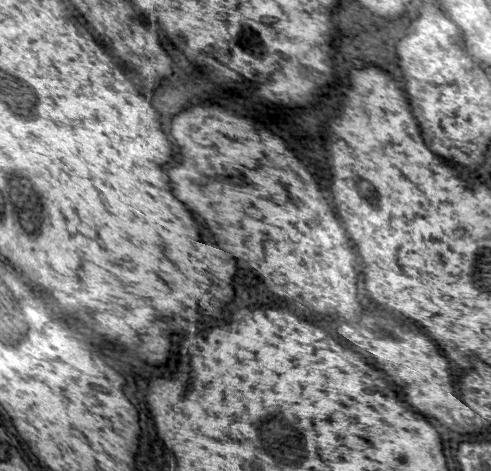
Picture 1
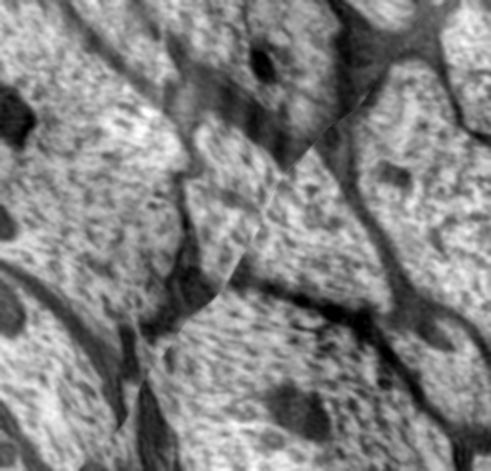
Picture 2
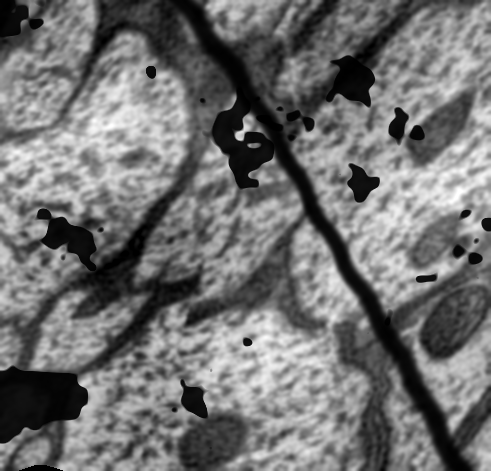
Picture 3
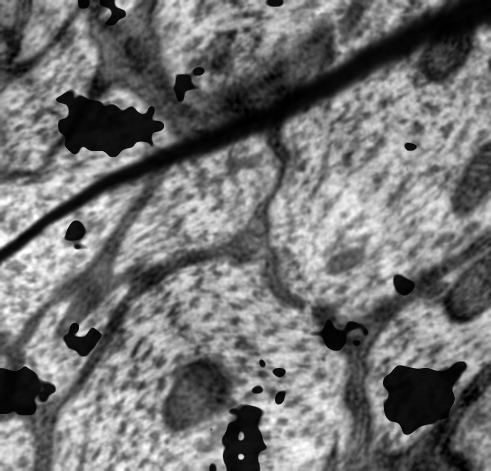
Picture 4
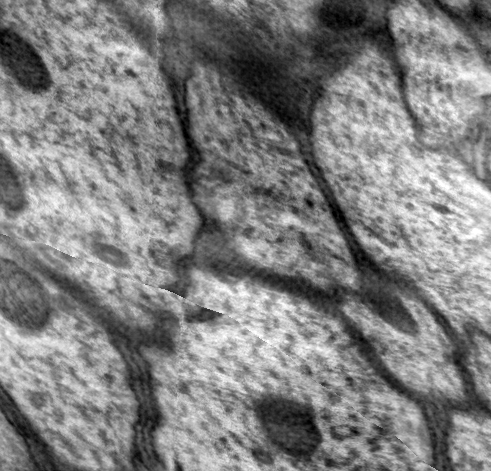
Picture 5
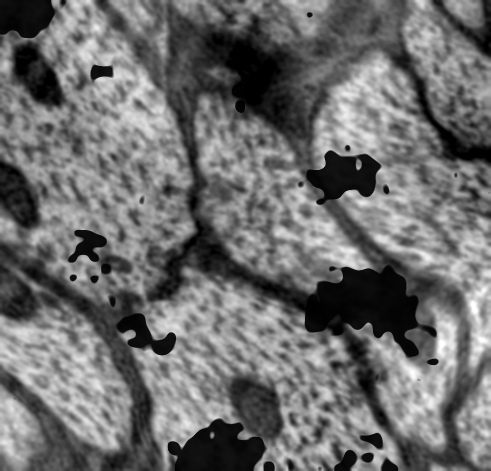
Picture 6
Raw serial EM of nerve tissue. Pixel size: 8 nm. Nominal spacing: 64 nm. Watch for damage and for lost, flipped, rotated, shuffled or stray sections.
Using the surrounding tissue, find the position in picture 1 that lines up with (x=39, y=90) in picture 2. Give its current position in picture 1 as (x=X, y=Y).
(x=41, y=71)

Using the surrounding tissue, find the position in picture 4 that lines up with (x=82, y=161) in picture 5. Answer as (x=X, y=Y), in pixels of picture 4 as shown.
(x=390, y=150)

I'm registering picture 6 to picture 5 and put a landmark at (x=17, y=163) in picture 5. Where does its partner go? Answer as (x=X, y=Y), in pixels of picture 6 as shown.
(x=30, y=179)

